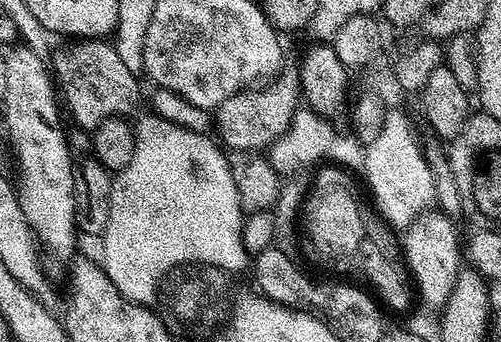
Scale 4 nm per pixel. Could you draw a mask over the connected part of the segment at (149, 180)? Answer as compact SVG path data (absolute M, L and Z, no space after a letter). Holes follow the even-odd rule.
M147 112L140 122L134 123L134 127L133 160L114 175L111 183L109 224L101 235L101 265L121 296L142 306L154 307L159 283L173 268L196 264L215 266L224 272L246 268L249 253L242 240L245 211L239 199L236 171L231 171L224 147L210 133L190 131L154 112ZM155 130L175 130L175 134L163 134L163 198L155 198ZM155 214L159 214L159 226L163 226L163 230L159 230L159 234L163 234L163 246L155 246Z

